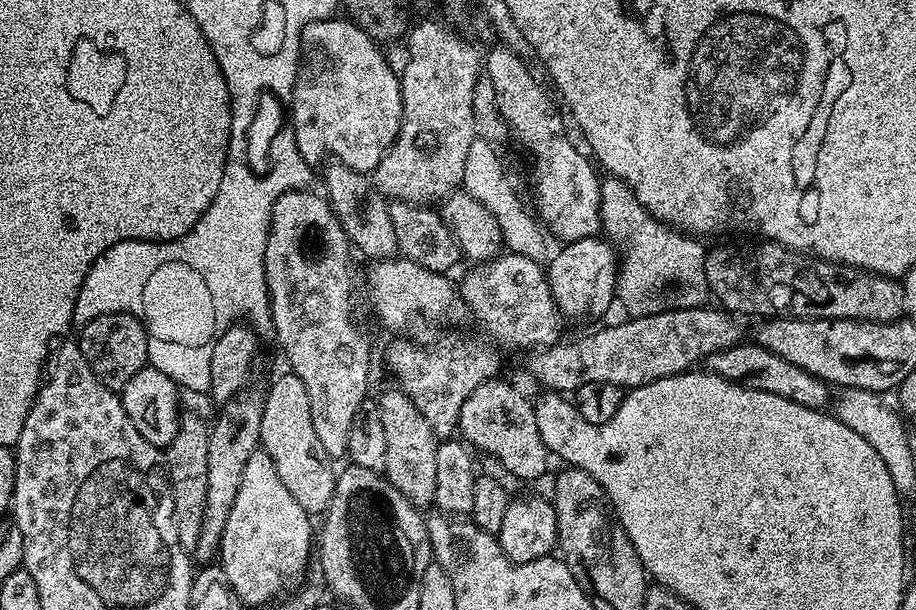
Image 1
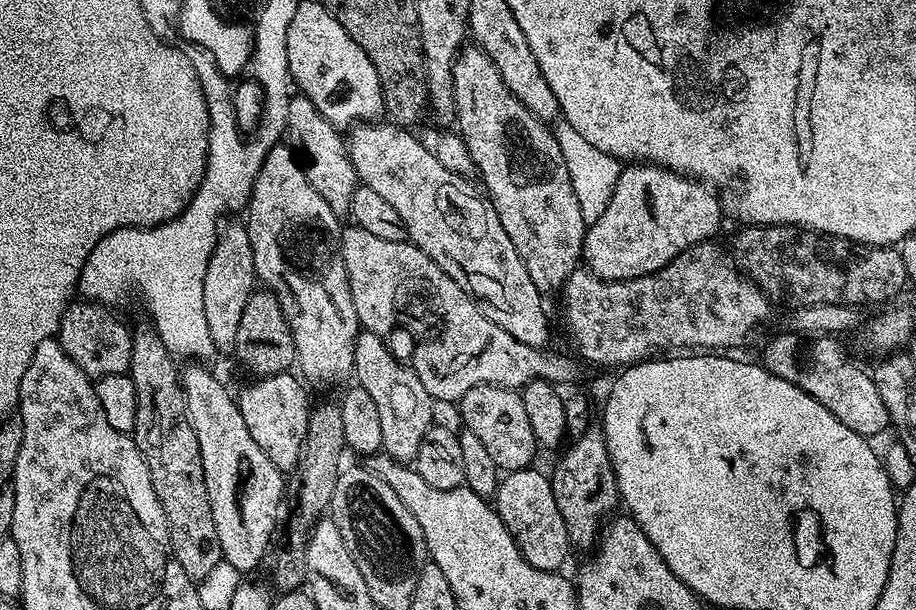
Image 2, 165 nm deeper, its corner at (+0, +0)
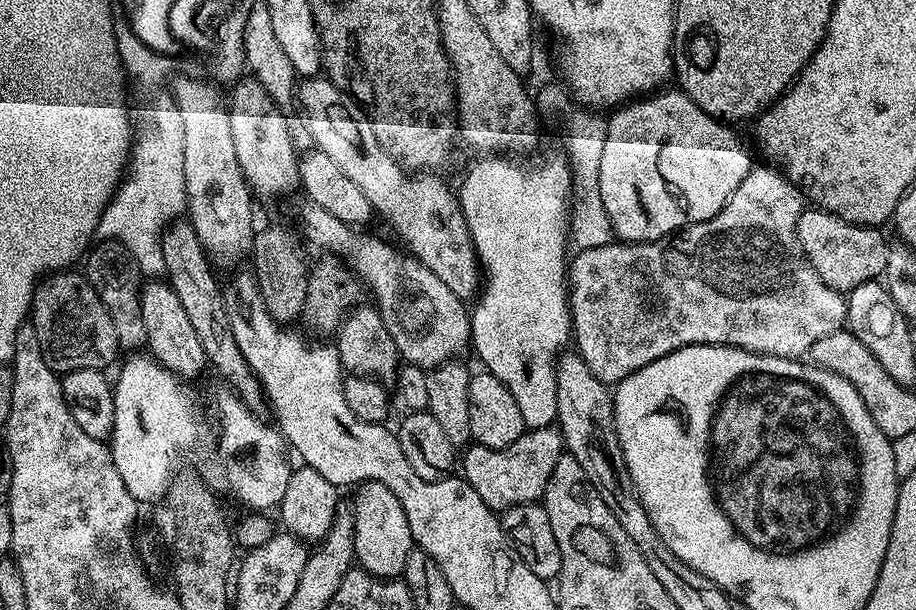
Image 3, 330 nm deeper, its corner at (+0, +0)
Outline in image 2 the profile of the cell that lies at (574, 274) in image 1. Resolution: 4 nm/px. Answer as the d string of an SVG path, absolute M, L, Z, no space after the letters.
M636 162L621 171L602 218L587 225L582 260L588 271L603 280L648 276L688 248L711 241L720 220L720 200L707 183L658 164Z

